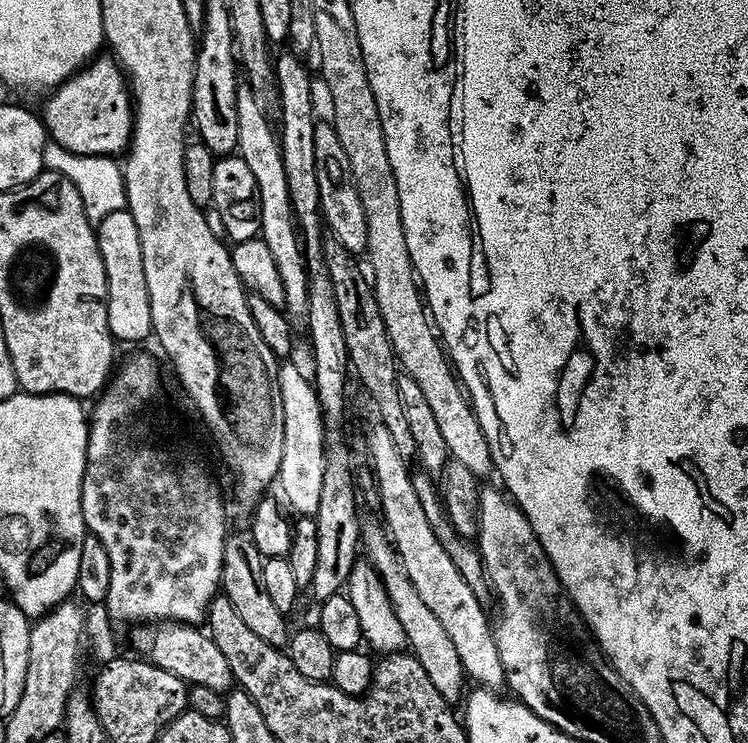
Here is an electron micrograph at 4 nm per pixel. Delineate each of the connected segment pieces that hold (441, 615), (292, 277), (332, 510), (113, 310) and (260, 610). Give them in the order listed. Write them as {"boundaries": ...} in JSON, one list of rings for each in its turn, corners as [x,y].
{"boundaries":[[[[369,416],[364,424],[364,436],[368,439],[368,452],[372,455],[370,467],[381,496],[379,509],[384,512],[382,520],[392,543],[396,545],[402,566],[406,566],[406,574],[410,574],[410,582],[414,582],[418,598],[426,602],[434,618],[442,622],[446,634],[450,634],[450,642],[454,642],[454,650],[458,650],[458,658],[462,658],[465,673],[489,690],[503,689],[506,683],[502,658],[498,658],[498,646],[492,636],[489,613],[488,616],[484,613],[487,612],[485,605],[474,598],[474,590],[466,586],[466,578],[462,578],[454,562],[450,562],[446,550],[442,550],[438,538],[434,538],[434,530],[430,530],[430,522],[426,522],[426,513],[422,511],[422,502],[418,502],[418,494],[414,494],[412,472],[402,454],[398,454],[394,438],[390,438],[379,416]]],[[[242,82],[237,95],[237,123],[239,155],[255,178],[260,202],[260,237],[274,256],[276,268],[284,286],[283,309],[293,329],[302,330],[308,325],[309,296],[308,273],[304,266],[304,255],[298,237],[295,216],[290,206],[289,186],[286,183],[285,167],[282,164],[279,139],[263,110],[259,96],[246,82]]],[[[329,431],[324,437],[326,470],[322,474],[322,498],[318,498],[315,522],[318,526],[318,563],[314,566],[314,578],[310,595],[316,602],[330,598],[347,585],[350,570],[361,551],[360,529],[362,516],[356,513],[358,491],[354,485],[354,466],[348,462],[348,452],[336,432]]],[[[126,210],[102,218],[96,228],[102,266],[106,266],[108,287],[108,325],[113,337],[120,340],[144,340],[153,335],[150,318],[150,294],[146,290],[146,270],[142,270],[142,242],[138,242],[138,226]]],[[[233,531],[224,537],[222,550],[222,578],[220,586],[222,595],[230,598],[230,606],[238,610],[242,623],[248,627],[262,642],[270,642],[270,646],[281,650],[287,649],[290,627],[286,621],[286,614],[274,607],[269,597],[262,575],[262,566],[266,557],[260,553],[258,546],[254,546],[251,535]]]]}

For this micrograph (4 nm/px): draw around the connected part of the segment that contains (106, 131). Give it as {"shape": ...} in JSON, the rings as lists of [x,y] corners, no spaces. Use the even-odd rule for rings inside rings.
{"shape":[[[97,55],[63,84],[56,85],[48,98],[42,119],[49,137],[55,143],[74,154],[87,156],[115,157],[116,152],[123,153],[127,149],[132,138],[134,105],[128,81],[111,55]]]}

